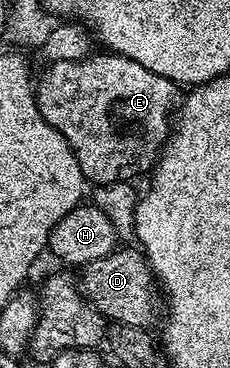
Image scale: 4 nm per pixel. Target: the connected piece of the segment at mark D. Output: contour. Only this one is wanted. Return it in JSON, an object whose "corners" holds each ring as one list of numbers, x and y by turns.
{"corners":[[133,246,118,247,103,258,95,258,95,262,84,265,80,269,79,287,82,296,105,317,106,321,149,330,154,327,152,324,157,320,157,307,162,307,163,300,145,253,131,247]]}

